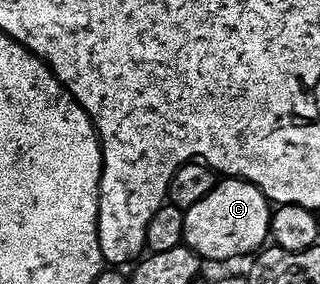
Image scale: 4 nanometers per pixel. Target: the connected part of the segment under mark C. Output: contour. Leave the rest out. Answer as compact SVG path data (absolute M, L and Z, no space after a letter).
M222 177L203 200L191 204L185 211L184 245L190 246L198 258L210 258L213 262L252 255L266 245L270 213L271 203L258 186L241 178Z

